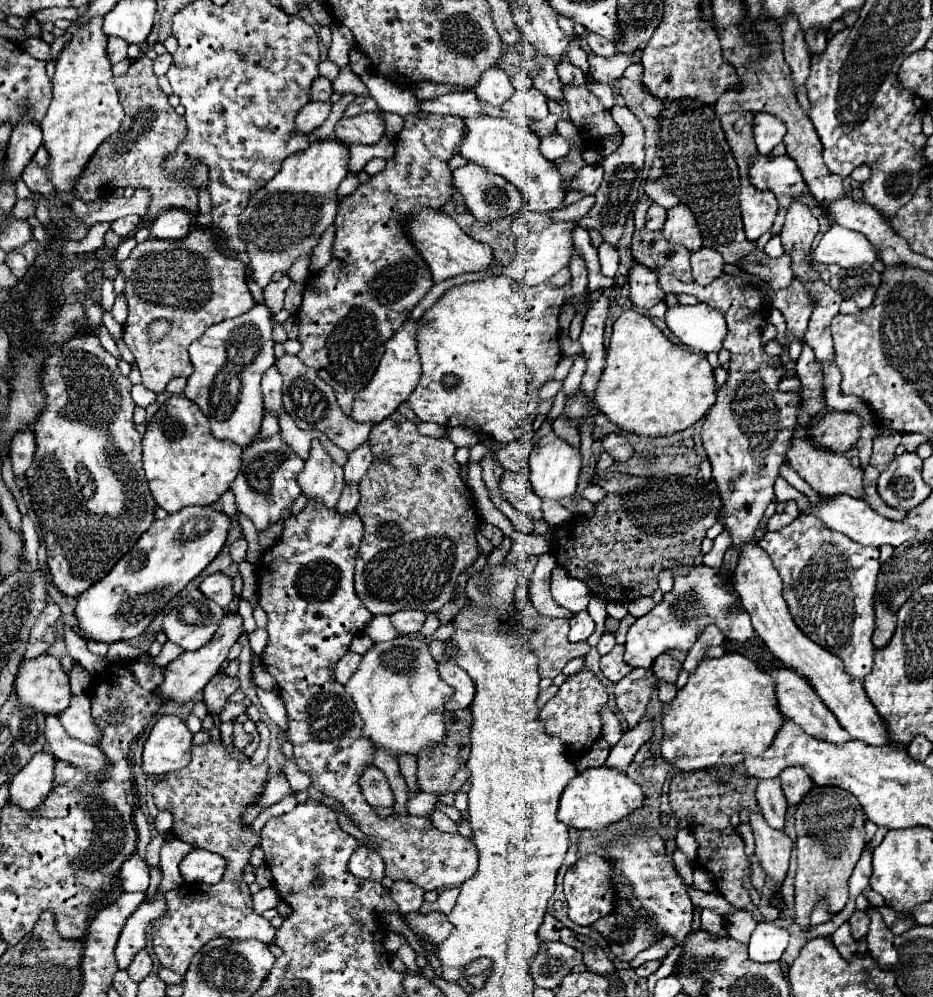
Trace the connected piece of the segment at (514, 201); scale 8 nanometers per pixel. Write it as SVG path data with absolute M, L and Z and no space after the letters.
M466 164L454 170L454 186L464 196L468 212L478 220L506 218L524 206L524 196L520 194L520 190L516 190L516 186L512 186L508 180L500 176L488 174L482 166L476 166L476 164Z

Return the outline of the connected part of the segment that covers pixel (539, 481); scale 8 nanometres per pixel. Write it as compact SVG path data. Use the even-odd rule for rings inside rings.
M548 434L538 440L538 444L532 448L530 454L530 484L534 488L534 494L538 498L550 498L556 502L562 502L564 498L570 498L576 494L576 484L578 484L578 474L580 474L580 452L568 446L562 438L556 434Z

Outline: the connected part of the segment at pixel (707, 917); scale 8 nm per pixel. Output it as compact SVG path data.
M702 910L702 930L710 936L728 936L724 918L712 910Z

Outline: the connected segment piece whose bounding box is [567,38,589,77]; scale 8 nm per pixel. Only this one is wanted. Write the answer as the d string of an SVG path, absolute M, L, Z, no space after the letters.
M576 38L570 42L570 48L568 48L567 56L575 66L584 70L586 77L589 75L587 54L582 50L582 48L580 48L580 46L578 46L578 40L576 40Z

